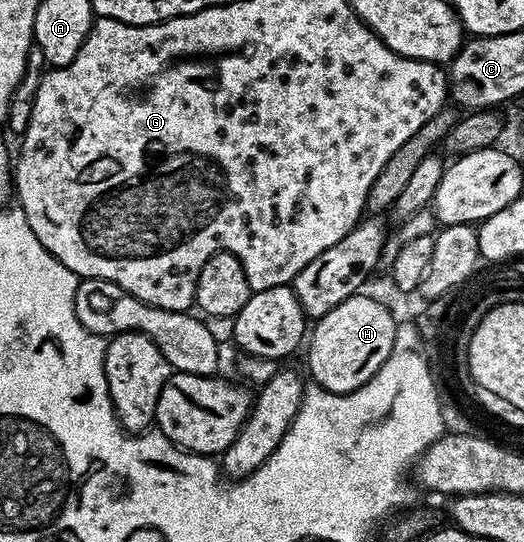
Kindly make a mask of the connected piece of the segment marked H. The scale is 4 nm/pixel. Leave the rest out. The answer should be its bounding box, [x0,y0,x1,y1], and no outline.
[306,294,397,395]

